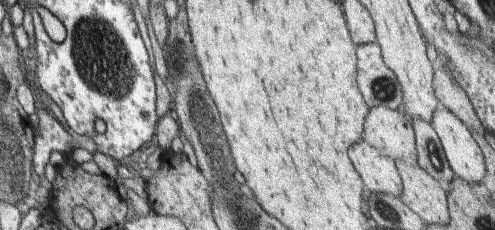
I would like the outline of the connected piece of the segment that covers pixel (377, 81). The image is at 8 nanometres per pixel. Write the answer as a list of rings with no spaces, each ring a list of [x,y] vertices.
[[[377,43],[357,45],[357,78],[364,102],[372,107],[385,106],[402,110],[403,90],[397,76],[386,66]]]

